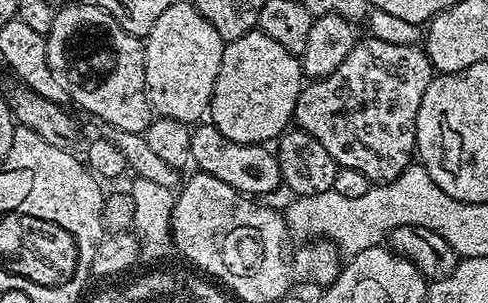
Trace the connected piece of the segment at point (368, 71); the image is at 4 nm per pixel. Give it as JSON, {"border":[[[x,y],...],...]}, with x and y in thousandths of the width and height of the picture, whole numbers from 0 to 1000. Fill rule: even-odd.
{"border":[[[732,129],[693,231],[615,294],[605,419],[643,442],[695,551],[736,561],[756,601],[791,607],[848,538],[857,350],[865,350],[865,310],[873,310],[887,248],[867,155],[842,158],[803,132]]]}

